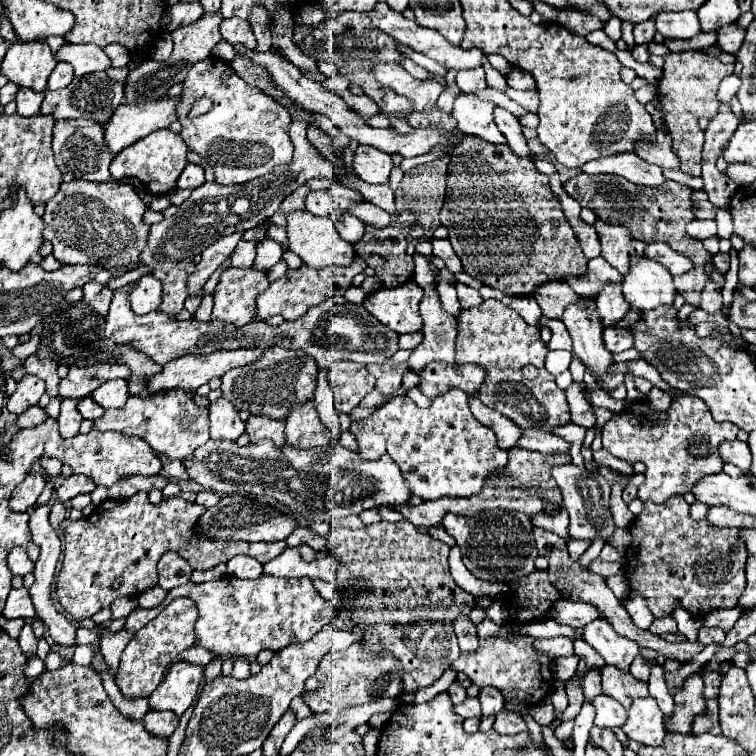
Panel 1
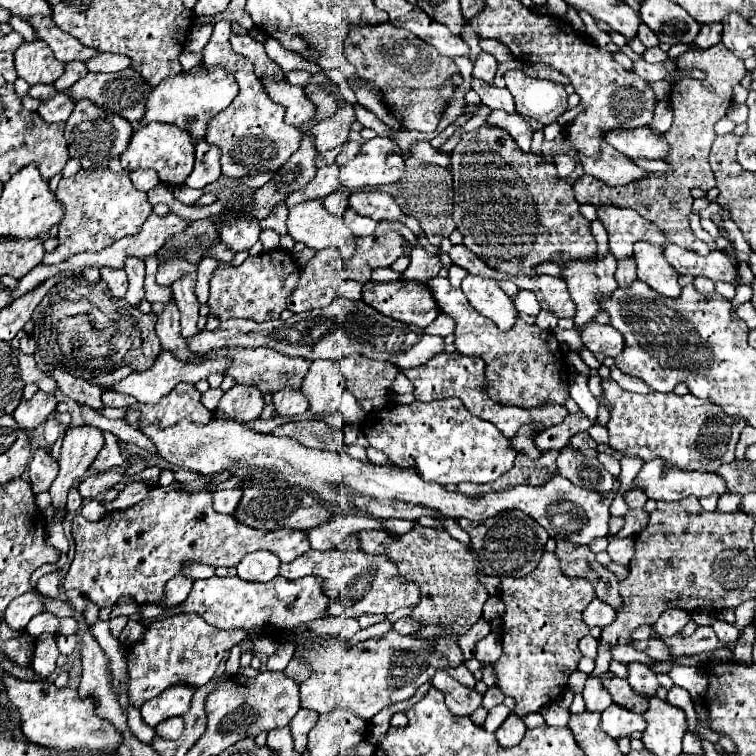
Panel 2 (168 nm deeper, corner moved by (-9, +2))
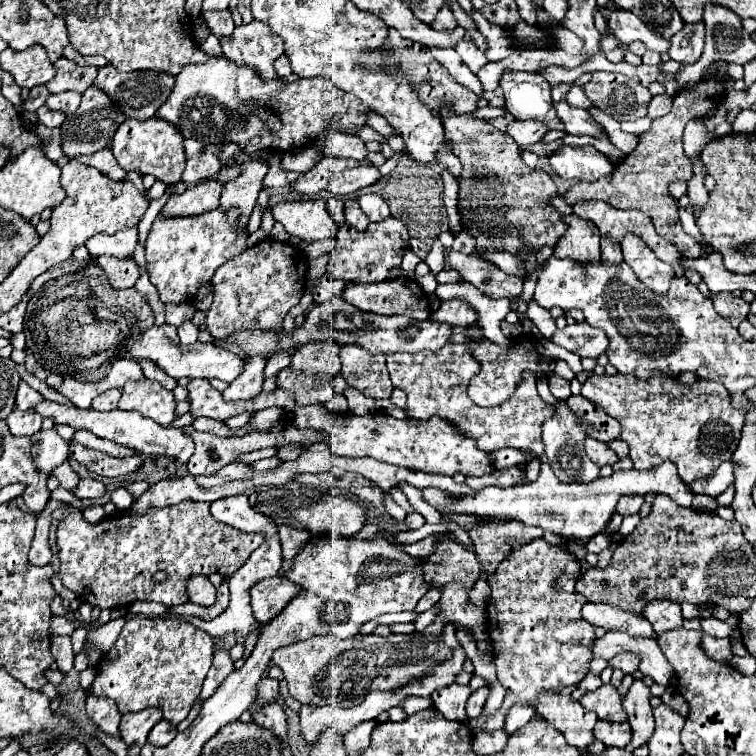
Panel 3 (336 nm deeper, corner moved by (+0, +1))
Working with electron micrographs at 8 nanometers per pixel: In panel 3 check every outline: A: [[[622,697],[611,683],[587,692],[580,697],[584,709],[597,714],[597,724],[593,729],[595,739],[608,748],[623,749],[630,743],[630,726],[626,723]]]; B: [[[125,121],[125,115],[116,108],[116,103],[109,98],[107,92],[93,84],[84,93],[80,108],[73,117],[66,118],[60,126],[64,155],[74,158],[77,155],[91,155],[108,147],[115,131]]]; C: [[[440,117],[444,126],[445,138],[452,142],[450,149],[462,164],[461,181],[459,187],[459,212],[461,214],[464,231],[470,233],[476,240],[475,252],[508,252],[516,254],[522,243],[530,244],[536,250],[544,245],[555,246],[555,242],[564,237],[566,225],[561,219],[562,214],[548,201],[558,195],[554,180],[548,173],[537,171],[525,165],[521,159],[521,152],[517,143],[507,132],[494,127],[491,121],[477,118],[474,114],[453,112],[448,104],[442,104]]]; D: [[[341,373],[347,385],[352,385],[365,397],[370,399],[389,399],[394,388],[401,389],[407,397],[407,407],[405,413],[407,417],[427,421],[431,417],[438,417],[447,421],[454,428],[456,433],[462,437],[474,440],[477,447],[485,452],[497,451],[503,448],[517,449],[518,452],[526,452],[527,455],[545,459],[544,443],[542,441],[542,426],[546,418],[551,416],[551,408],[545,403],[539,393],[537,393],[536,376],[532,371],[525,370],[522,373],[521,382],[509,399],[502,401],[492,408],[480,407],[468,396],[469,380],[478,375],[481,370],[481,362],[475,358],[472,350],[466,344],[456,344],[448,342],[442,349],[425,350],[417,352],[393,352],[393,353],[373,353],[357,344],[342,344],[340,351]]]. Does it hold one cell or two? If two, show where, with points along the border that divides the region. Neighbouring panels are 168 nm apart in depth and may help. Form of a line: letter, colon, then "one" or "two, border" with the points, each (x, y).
A: two, border (598, 720), (607, 720), (611, 723), (625, 722)
B: one
C: one
D: two, border (386, 354), (385, 365), (389, 380), (394, 387)

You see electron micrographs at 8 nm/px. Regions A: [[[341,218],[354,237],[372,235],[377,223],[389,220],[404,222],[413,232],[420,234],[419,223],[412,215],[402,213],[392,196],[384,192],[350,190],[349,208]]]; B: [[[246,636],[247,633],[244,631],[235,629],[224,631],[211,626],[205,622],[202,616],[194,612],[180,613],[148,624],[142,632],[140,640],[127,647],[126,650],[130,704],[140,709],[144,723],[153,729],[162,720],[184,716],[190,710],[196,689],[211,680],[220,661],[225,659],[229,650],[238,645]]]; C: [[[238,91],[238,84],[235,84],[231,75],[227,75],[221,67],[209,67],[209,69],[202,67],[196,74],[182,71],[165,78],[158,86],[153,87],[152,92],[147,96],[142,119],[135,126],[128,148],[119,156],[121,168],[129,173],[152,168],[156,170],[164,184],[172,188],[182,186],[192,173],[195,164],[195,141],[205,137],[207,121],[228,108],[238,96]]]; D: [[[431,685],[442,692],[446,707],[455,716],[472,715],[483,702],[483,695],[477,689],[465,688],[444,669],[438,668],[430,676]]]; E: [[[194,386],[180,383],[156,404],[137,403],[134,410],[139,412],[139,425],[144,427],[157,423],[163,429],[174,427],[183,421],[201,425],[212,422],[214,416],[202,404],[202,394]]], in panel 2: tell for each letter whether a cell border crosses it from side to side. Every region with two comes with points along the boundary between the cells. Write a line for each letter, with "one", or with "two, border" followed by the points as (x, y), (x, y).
A: two, border (349, 207), (362, 215), (370, 217), (376, 223)
B: two, border (195, 689), (185, 682), (173, 683), (151, 699), (148, 699), (140, 708)
C: two, border (137, 125), (146, 125), (154, 121), (173, 123), (185, 129), (196, 139)
D: one
E: one

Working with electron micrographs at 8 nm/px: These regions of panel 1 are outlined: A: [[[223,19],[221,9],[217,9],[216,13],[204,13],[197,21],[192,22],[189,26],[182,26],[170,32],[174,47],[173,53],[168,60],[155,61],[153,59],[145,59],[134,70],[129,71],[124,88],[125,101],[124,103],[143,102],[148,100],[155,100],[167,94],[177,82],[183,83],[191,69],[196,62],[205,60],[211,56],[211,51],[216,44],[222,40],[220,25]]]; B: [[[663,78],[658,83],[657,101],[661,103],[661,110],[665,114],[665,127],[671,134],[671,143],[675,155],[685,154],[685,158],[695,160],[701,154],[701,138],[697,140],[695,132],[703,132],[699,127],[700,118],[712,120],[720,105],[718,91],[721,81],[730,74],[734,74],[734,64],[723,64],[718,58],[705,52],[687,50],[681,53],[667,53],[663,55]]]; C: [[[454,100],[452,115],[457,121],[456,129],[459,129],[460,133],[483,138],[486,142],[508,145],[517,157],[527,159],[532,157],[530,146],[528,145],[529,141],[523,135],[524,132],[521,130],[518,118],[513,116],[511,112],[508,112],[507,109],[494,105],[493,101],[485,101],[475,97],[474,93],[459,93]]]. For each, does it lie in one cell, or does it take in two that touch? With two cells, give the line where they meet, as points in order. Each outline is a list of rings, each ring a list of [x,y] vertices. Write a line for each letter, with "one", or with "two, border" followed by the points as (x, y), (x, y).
A: one
B: one
C: two, border (494, 105), (494, 124), (508, 144)

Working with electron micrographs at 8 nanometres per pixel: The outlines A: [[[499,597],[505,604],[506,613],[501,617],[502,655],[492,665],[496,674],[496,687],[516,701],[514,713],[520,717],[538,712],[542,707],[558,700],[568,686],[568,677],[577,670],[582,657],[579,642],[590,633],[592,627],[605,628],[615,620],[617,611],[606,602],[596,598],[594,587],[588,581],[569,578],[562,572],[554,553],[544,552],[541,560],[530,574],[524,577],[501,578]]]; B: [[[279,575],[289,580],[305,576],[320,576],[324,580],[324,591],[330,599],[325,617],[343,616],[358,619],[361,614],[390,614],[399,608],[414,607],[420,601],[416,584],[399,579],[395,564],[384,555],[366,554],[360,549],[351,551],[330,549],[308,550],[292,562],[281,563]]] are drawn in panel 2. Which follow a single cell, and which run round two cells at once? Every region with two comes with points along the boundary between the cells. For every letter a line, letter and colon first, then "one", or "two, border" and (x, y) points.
A: two, border (595, 597), (582, 612), (583, 621), (590, 628)
B: one

